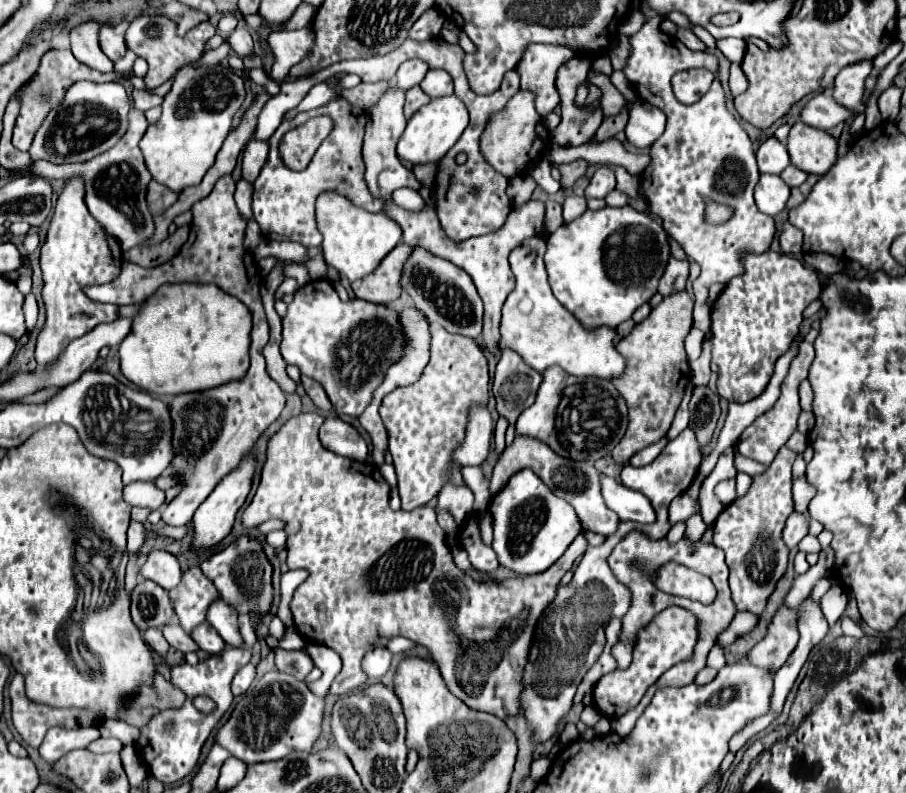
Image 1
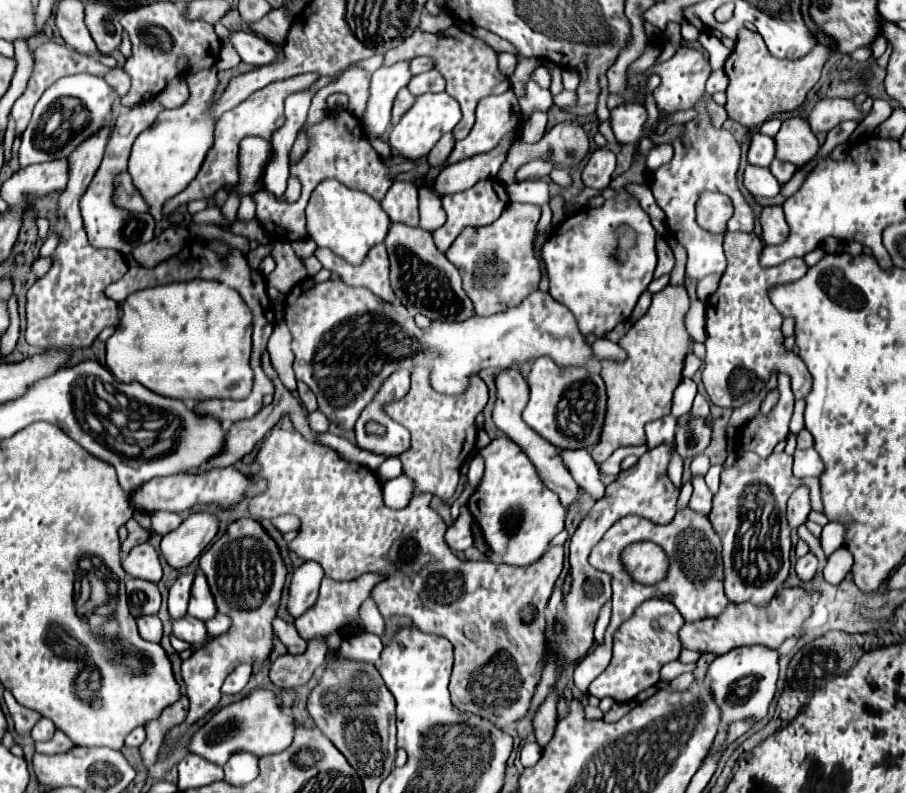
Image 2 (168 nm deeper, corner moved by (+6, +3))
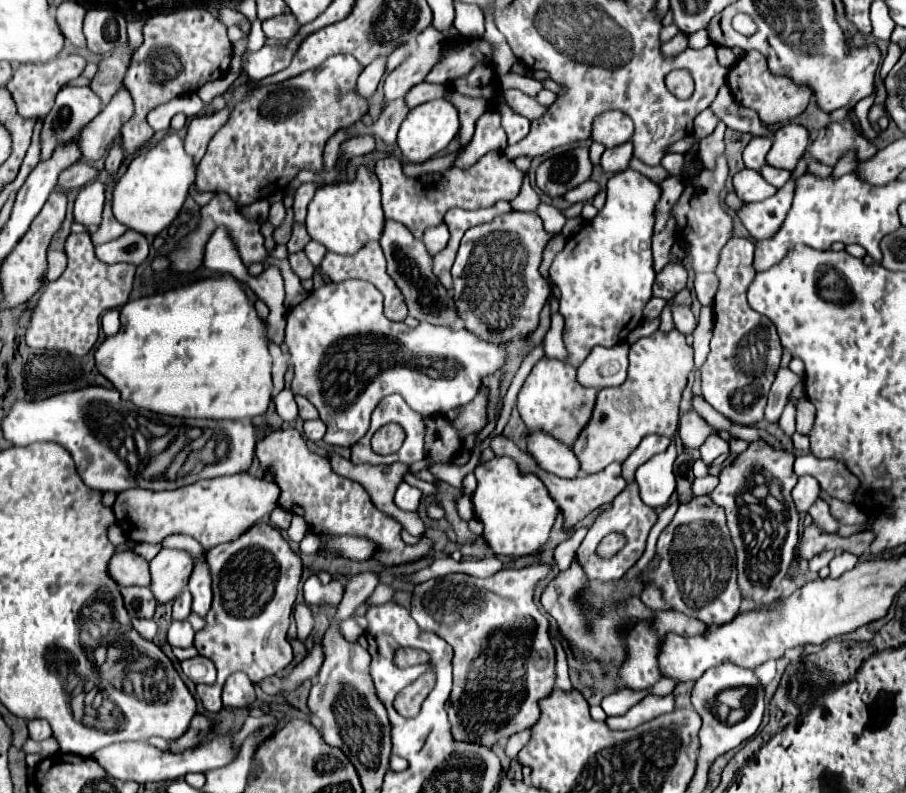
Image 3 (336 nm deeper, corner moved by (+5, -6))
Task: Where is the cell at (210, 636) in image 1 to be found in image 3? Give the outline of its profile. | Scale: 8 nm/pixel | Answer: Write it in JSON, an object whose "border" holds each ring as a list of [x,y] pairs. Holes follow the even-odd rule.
{"border":[[[183,620],[183,622],[171,622],[169,632],[167,632],[167,642],[171,646],[191,648],[193,646],[193,636],[195,636],[195,630],[191,628],[191,624],[187,620]]]}

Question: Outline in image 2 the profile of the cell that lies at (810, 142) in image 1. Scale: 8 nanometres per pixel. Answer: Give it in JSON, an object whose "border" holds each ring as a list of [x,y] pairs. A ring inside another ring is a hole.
{"border":[[[800,117],[786,119],[774,141],[776,141],[776,157],[780,161],[794,163],[796,167],[806,165],[820,151],[816,135],[812,133],[810,125]]]}

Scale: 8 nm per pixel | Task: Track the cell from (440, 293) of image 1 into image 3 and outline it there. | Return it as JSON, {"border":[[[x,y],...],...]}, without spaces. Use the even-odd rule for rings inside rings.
{"border":[[[395,220],[385,222],[379,244],[387,258],[387,272],[391,274],[391,278],[395,280],[395,284],[405,296],[405,302],[409,306],[409,316],[429,324],[443,324],[443,326],[451,324],[457,318],[455,302],[451,292],[447,292],[443,284],[435,278],[431,270],[431,256],[427,254],[425,244],[413,238],[413,234],[401,222],[395,222]]]}

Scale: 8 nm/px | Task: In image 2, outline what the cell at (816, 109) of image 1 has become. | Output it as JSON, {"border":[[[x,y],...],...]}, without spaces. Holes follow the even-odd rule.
{"border":[[[820,99],[814,109],[810,111],[808,115],[808,123],[810,123],[810,129],[814,133],[820,133],[820,131],[830,131],[832,127],[836,127],[838,123],[842,121],[856,121],[860,123],[864,119],[862,111],[854,107],[854,103],[848,99]]]}

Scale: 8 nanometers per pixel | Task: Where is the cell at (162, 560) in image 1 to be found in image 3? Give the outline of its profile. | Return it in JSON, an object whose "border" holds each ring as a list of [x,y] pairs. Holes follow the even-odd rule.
{"border":[[[135,552],[113,554],[107,572],[119,586],[149,586],[151,580],[147,560]]]}

